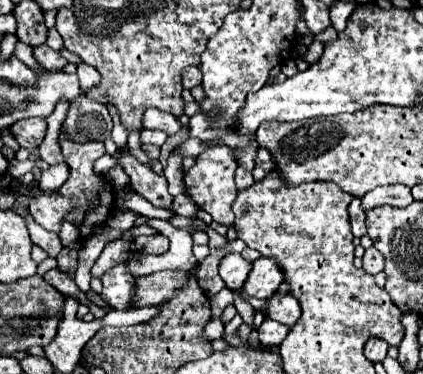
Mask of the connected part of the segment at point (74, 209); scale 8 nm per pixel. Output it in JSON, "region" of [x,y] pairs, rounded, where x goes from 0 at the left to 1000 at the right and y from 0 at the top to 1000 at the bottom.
{"region":[[[149,353],[139,364],[139,385],[144,385],[154,433],[168,449],[168,471],[125,519],[102,519],[92,503],[83,503],[83,519],[69,545],[69,567],[83,583],[83,594],[97,599],[106,615],[139,620],[144,588],[163,588],[191,615],[196,636],[210,636],[225,604],[239,604],[253,594],[267,551],[267,497],[220,460],[220,433],[248,412],[248,396],[243,396],[243,380],[201,380],[201,385],[168,380]]]}

